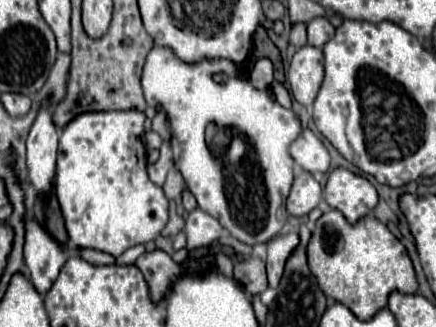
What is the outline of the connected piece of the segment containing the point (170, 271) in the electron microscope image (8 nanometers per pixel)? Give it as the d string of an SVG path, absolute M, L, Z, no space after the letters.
M156 248L154 252L146 252L136 260L136 266L142 270L148 286L150 286L150 296L152 300L160 300L172 282L180 278L182 266L176 264L164 250Z

